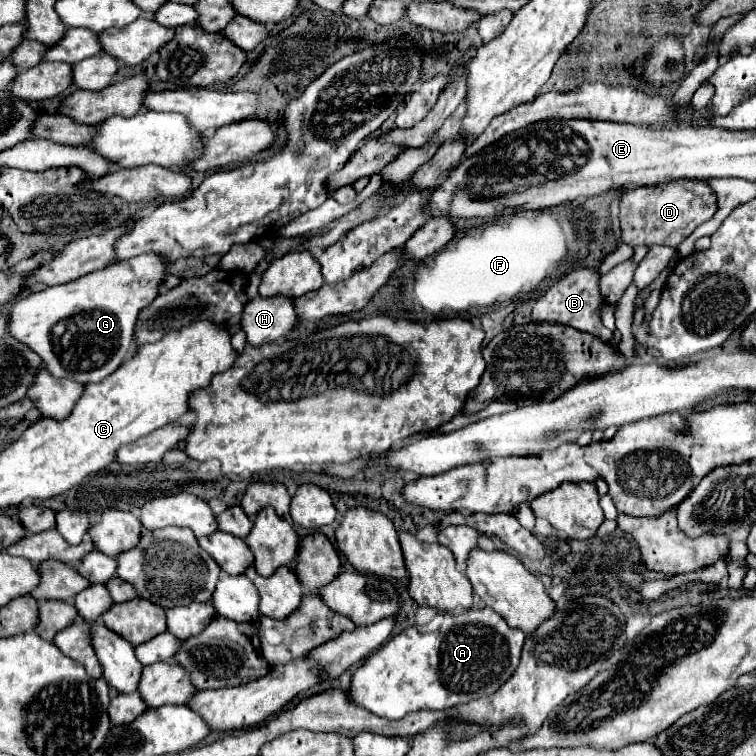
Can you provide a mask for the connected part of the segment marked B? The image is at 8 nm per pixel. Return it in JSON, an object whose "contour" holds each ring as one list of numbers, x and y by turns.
{"contour":[[582,267,582,269,574,269,568,275,564,275,560,281,556,281,546,295,542,295,534,307,532,307,532,321,534,323,542,323,542,321,550,321,550,323,562,323,562,325,570,325,574,329,580,329,584,333,592,333,594,337,600,337,602,341,610,341,610,331,602,325,600,319,600,305,604,303,602,295,600,295,600,273,596,269,590,267]]}

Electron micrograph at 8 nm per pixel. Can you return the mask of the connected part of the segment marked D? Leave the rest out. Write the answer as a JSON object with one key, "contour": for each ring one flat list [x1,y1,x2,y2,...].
{"contour":[[676,181,668,185,644,185,628,189,620,199,622,243,678,247,698,225,716,213,716,195,704,181]]}

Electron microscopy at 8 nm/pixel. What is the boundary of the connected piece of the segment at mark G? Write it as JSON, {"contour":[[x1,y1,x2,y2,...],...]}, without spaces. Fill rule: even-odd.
{"contour":[[144,253,102,271,92,271,76,281,22,297,10,309,8,331,38,353,54,377,84,385,98,383,132,355,136,317,144,305,152,305,152,299,160,295,168,265,170,261,164,261,164,257]]}

